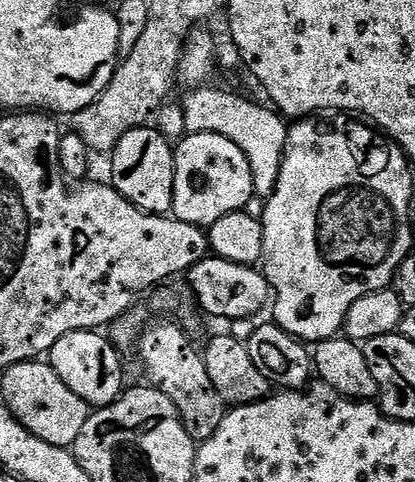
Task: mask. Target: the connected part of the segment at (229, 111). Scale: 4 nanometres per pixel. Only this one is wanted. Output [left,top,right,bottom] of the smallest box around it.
[182,86,289,198]

